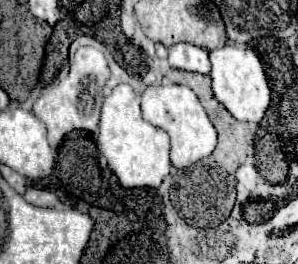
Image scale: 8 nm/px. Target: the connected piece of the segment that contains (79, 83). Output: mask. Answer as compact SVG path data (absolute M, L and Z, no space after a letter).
M83 35L77 37L69 47L69 73L65 79L57 79L51 85L45 87L43 95L35 101L33 113L37 119L41 119L47 125L49 133L49 145L57 149L63 141L63 137L69 131L83 129L89 133L97 131L99 123L99 111L103 105L103 85L109 79L109 67L105 61L105 55L99 49L99 43L95 43L91 37Z

